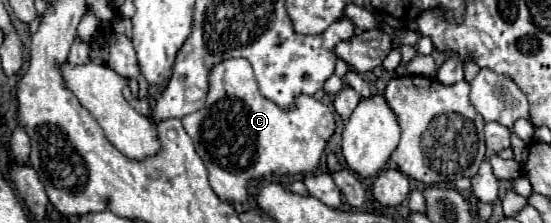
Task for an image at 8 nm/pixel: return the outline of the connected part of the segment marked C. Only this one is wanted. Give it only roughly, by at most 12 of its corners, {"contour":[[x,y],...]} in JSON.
{"contour":[[252,66],[210,70],[182,124],[222,200],[250,178],[308,174],[334,112],[298,94],[282,110]]}

